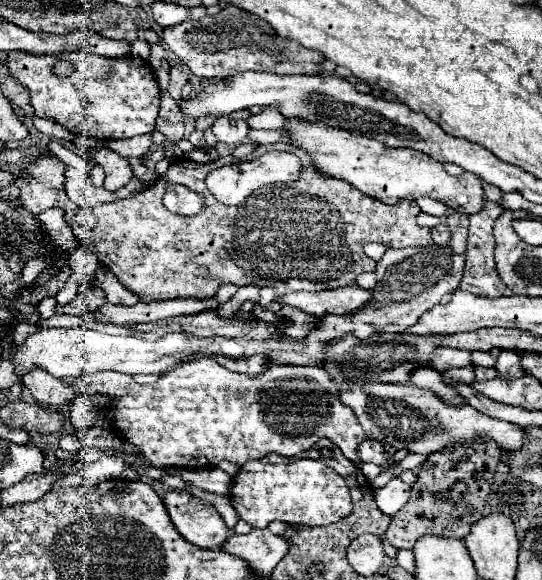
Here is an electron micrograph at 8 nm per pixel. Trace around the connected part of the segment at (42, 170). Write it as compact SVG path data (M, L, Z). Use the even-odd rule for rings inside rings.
M42 153L34 161L30 161L20 171L24 179L16 181L16 187L20 189L20 203L24 205L24 209L38 217L46 209L60 207L66 213L64 219L72 219L72 213L78 205L66 197L64 171L66 163L62 163L52 153Z

